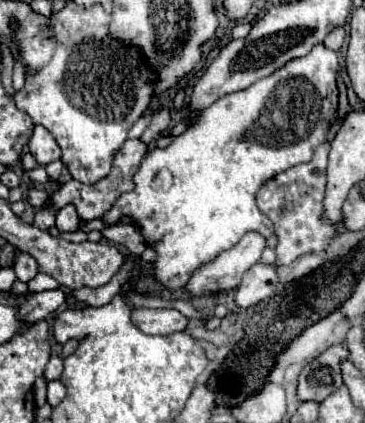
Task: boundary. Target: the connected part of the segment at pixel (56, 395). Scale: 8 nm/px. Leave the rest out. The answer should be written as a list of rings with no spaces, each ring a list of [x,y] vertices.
[[[58,380],[48,382],[48,404],[50,406],[56,406],[58,402],[62,402],[64,396],[66,396],[66,388],[62,386],[62,382],[58,382]]]

